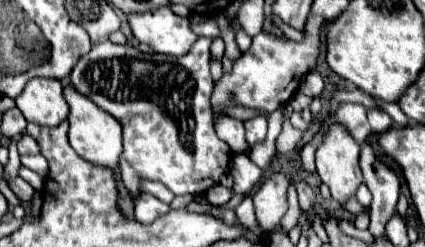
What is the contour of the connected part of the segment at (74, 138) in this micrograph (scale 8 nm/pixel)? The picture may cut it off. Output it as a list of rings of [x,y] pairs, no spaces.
[[[64,87],[64,97],[70,105],[70,115],[68,115],[68,121],[70,121],[70,145],[78,151],[78,153],[88,153],[88,161],[98,165],[98,167],[106,167],[110,171],[116,171],[118,163],[120,163],[120,157],[124,153],[124,147],[122,147],[122,127],[120,123],[108,115],[106,111],[102,111],[100,107],[96,107],[90,99],[86,99],[84,95],[76,95],[76,91],[72,87]]]

